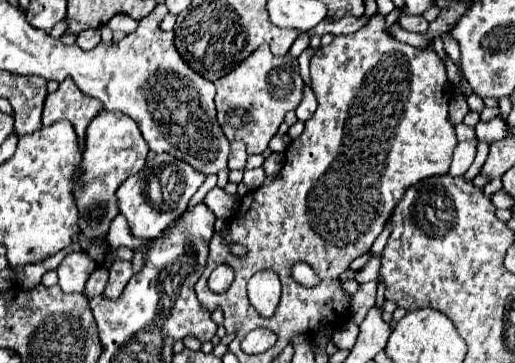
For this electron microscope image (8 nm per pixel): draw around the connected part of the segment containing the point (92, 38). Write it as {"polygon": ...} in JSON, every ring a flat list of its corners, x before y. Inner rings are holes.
{"polygon":[[99,28,84,30,79,33,76,44,83,50,91,50,101,41,101,32]]}

